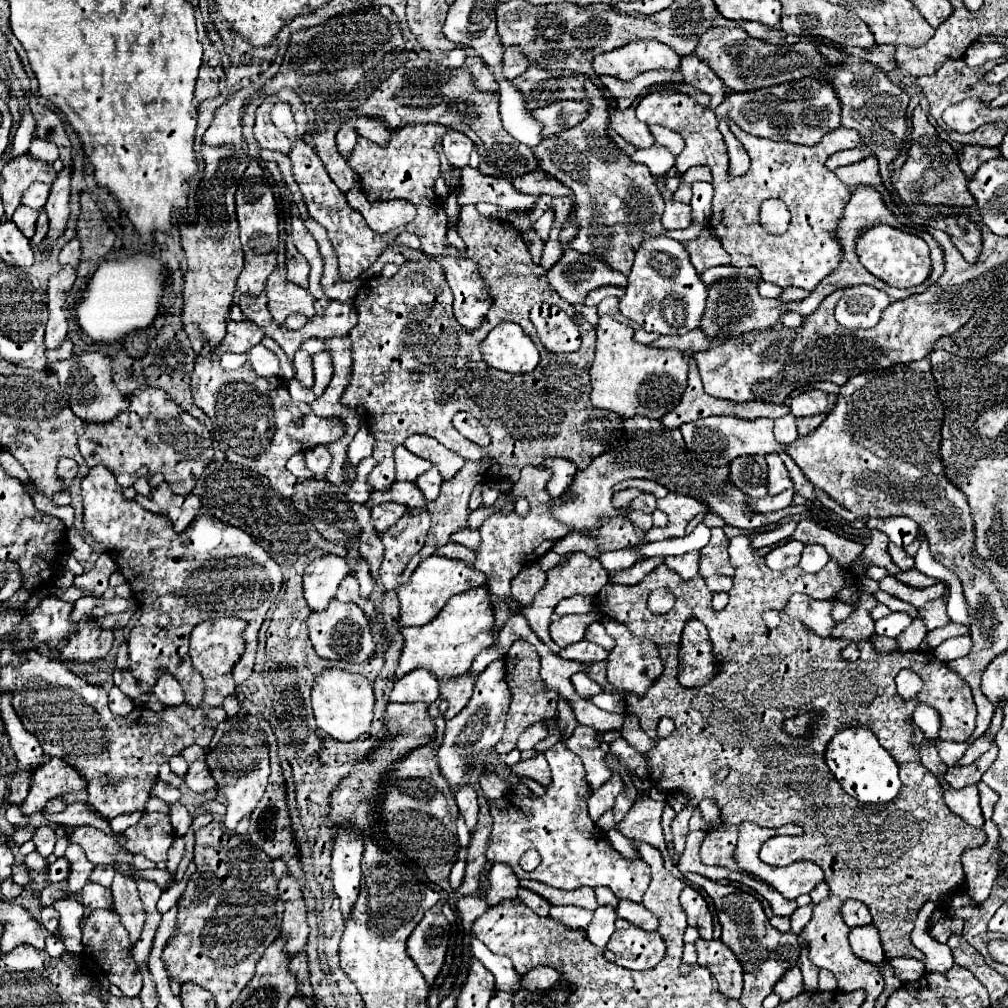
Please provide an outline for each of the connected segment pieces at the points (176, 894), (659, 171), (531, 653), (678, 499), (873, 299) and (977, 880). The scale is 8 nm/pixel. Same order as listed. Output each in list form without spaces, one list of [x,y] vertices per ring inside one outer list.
[[[192,862],[188,866],[184,879],[181,882],[175,881],[168,890],[166,890],[165,892],[163,891],[157,903],[157,909],[160,914],[163,915],[164,913],[166,913],[176,903],[176,901],[178,901],[186,888],[188,879],[190,879],[190,875],[192,875],[195,871],[196,865],[194,862]]]
[[[652,145],[652,147],[642,149],[642,151],[638,149],[638,151],[632,155],[632,159],[634,159],[636,163],[644,163],[654,177],[666,175],[668,169],[674,167],[674,155],[672,155],[668,149],[664,149],[662,145]]]
[[[516,641],[510,647],[504,663],[506,663],[506,681],[508,681],[508,687],[512,691],[512,703],[510,703],[510,711],[508,711],[508,719],[506,719],[506,731],[504,731],[502,739],[496,745],[496,751],[498,753],[510,753],[514,749],[514,745],[516,745],[518,735],[528,725],[532,725],[536,721],[542,721],[542,719],[547,719],[544,721],[548,723],[550,735],[536,745],[536,751],[544,753],[552,745],[560,742],[558,727],[556,727],[554,720],[554,717],[556,717],[556,705],[558,705],[560,697],[556,697],[556,693],[552,693],[552,689],[548,689],[544,685],[544,681],[540,677],[540,657],[538,657],[534,645],[530,645],[526,641]]]
[[[668,493],[668,497],[658,499],[658,509],[662,509],[668,515],[668,525],[666,527],[652,527],[644,539],[644,543],[650,541],[662,541],[666,537],[684,537],[684,529],[688,521],[696,515],[708,509],[704,503],[684,497],[678,493]]]
[[[850,287],[836,305],[836,321],[842,327],[868,329],[880,321],[880,315],[888,305],[890,297],[876,287]]]
[[[992,821],[984,823],[984,831],[988,835],[986,843],[978,847],[976,851],[966,851],[972,853],[974,859],[966,859],[966,853],[960,857],[962,867],[966,873],[966,893],[972,897],[974,903],[982,903],[988,899],[992,881],[998,875],[998,857],[996,857],[996,845],[998,845],[998,829]]]

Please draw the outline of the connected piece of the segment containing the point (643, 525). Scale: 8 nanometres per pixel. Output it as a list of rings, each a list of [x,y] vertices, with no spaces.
[[[630,509],[630,511],[628,511],[628,517],[630,517],[630,521],[632,521],[636,527],[640,527],[640,529],[650,529],[650,527],[652,527],[652,515],[648,515],[648,513],[642,513],[642,511],[638,511],[638,509]]]

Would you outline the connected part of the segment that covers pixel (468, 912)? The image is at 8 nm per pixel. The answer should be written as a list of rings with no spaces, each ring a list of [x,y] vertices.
[[[462,897],[458,903],[458,911],[462,915],[462,925],[466,935],[472,933],[472,923],[476,921],[476,917],[480,917],[484,911],[488,909],[486,901],[482,897]]]

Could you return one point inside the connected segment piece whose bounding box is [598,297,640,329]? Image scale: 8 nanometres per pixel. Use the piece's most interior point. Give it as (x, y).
(610, 306)

